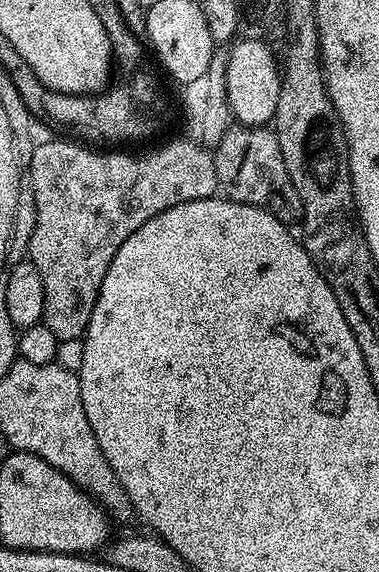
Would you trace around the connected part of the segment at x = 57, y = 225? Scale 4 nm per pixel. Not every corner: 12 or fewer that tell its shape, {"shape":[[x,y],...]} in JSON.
{"shape":[[188,138],[29,160],[43,322],[84,337],[119,246],[219,188]]}

